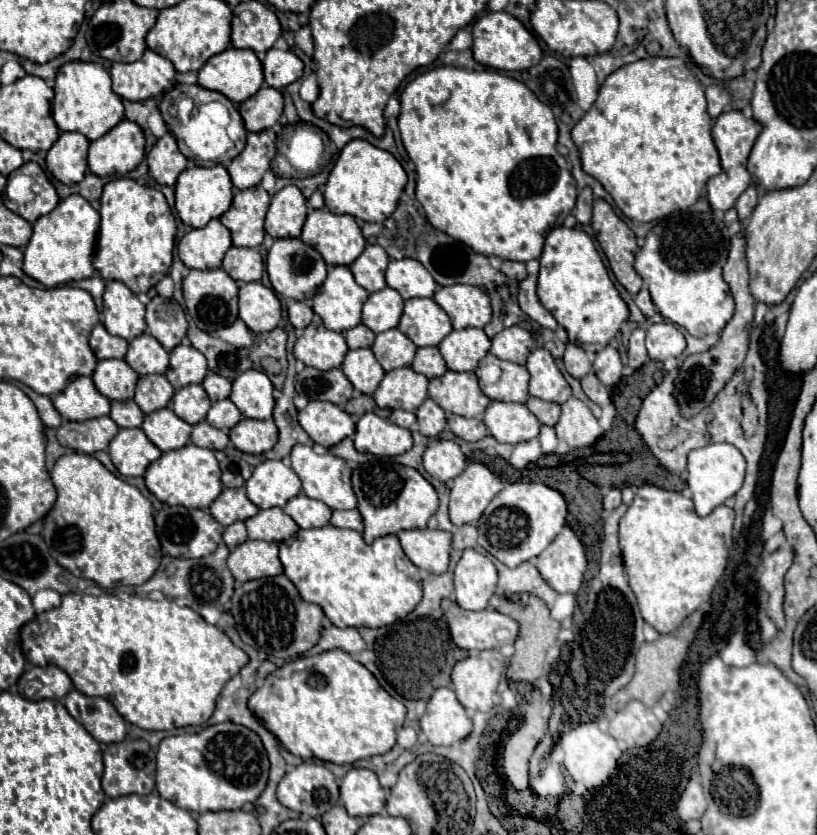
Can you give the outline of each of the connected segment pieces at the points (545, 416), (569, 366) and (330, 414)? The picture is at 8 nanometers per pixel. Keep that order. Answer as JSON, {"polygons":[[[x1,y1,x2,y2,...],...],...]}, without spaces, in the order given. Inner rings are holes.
{"polygons":[[[530,397,526,407,536,415,536,419,542,423,542,425,548,425,548,427,554,427,558,423,558,417,560,417,560,405,556,403,548,403,548,401,542,401,542,399,536,399,536,397]],[[568,343,562,359,564,359,566,371,568,371,572,377,576,377,576,379,582,379,582,377,584,377,584,375,588,375,588,371,592,369,590,359,586,357,584,349,582,349,582,347,578,347,578,345]],[[310,401,302,411,298,411,298,423,314,443,326,449,340,443,344,437,354,435,352,417,328,401]]]}

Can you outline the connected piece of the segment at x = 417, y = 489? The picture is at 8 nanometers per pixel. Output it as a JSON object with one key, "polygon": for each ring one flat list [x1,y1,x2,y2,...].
{"polygon":[[372,457,358,465,352,471,352,487,358,497,358,511,364,521,362,537,366,543,404,529,424,529,438,509,438,495,434,487,416,469,398,465,388,457]]}

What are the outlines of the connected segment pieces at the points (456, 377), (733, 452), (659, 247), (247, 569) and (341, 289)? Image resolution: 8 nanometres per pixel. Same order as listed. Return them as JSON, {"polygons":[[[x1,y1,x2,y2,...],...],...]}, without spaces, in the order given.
{"polygons":[[[448,371,442,377,430,379,430,399,434,399,446,413,462,417,482,417,490,399,480,391,474,373]],[[712,443,700,449,692,449,688,453,688,487,692,491,694,509,698,515,708,515,714,507,722,505,728,497,732,497,744,481,746,461,742,453,730,443]],[[678,211,670,217,664,217,648,231,646,243,644,243,644,247,638,249,636,259,634,259,634,269,646,281,656,309,666,319,670,319,672,323,686,329,692,337,718,335,734,313,734,299,728,291,728,285,722,279,722,267,726,263,728,249,730,249,728,229,726,229,722,217,724,217,724,213,714,213,714,211,706,211,706,213]],[[244,541,230,551,228,569,236,581,250,581,260,577,272,577,282,573,278,559,278,543,268,541]],[[328,267,328,275,316,295,312,297,312,311,324,321,330,331,348,331,362,321,362,305,368,299,368,293,354,281,348,267]]]}

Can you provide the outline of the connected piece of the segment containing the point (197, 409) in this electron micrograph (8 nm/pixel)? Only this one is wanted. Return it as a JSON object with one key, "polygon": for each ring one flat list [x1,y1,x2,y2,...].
{"polygon":[[188,385,188,387,178,389,170,403,172,411,176,411,176,415,180,415,180,419,188,419,188,423,192,423,192,425,196,425,198,421,202,421,206,417,210,405,212,403,200,385]]}

